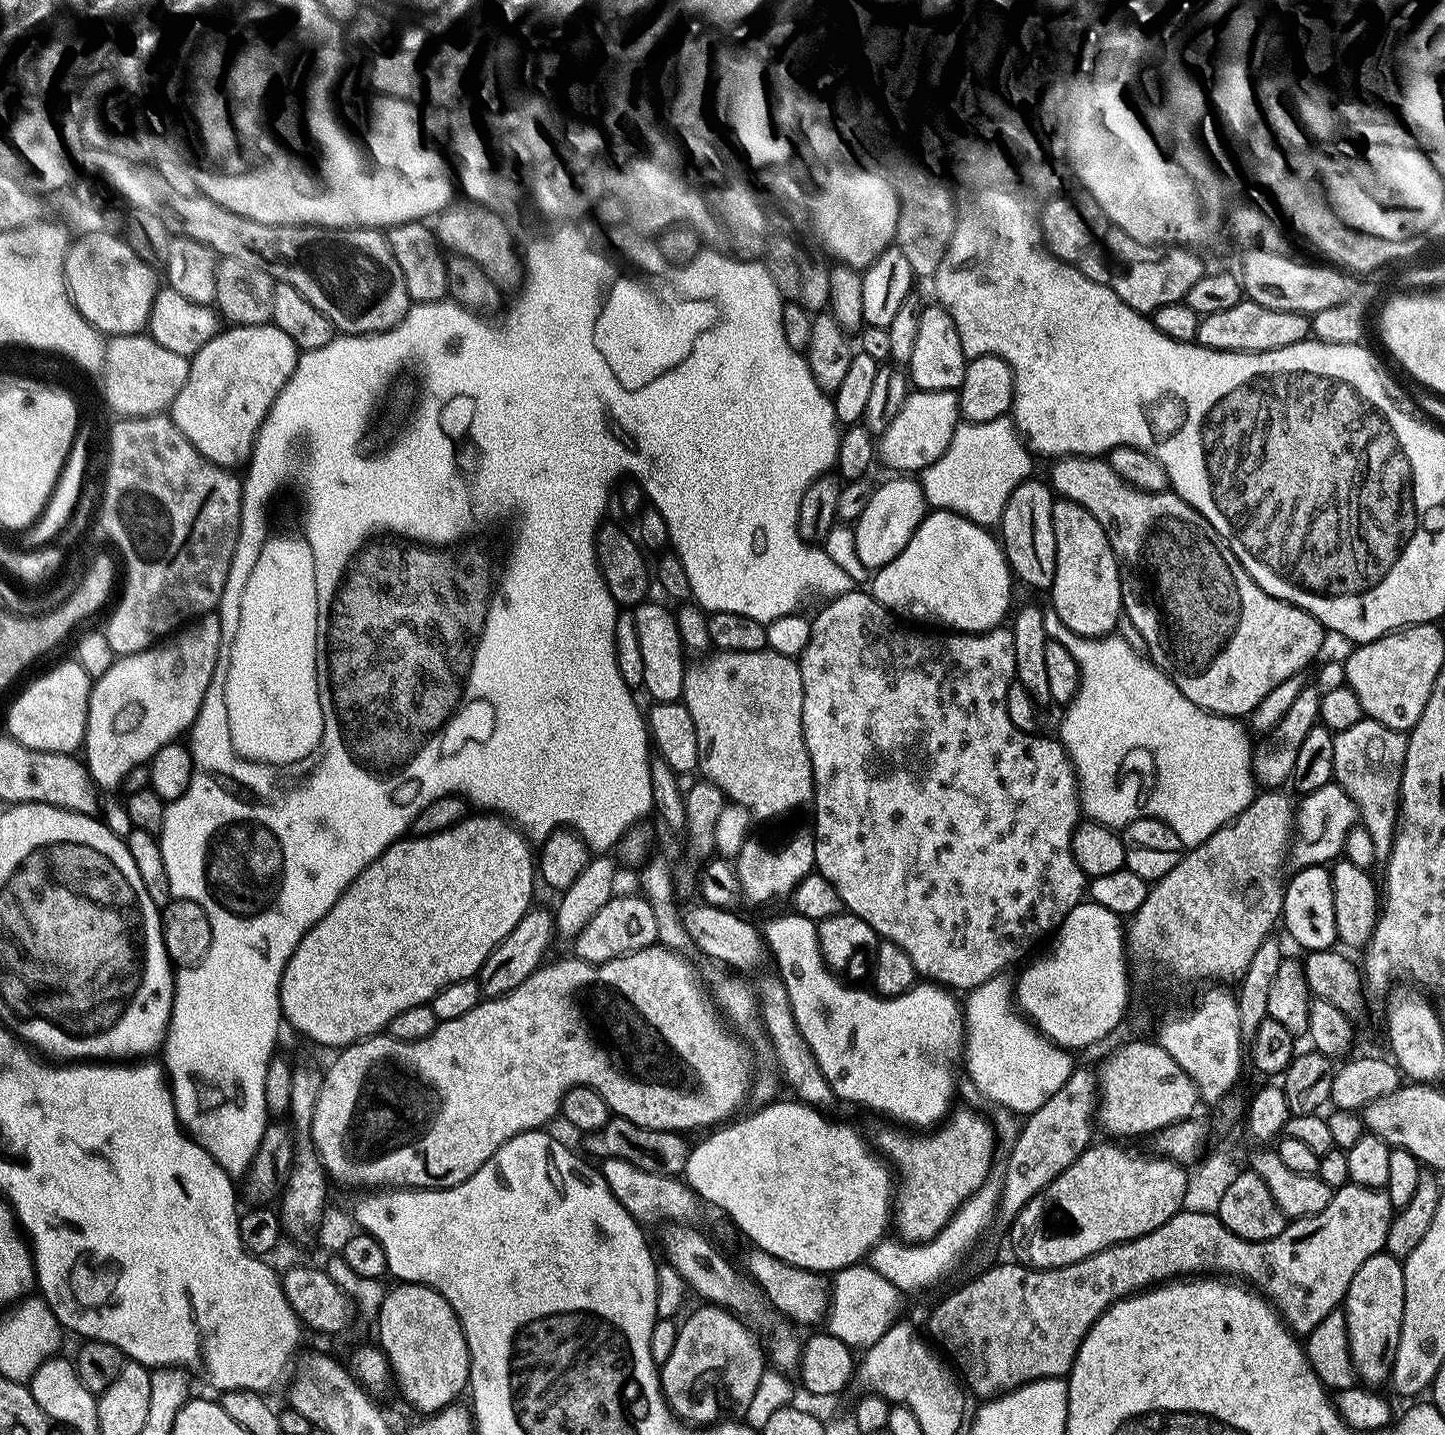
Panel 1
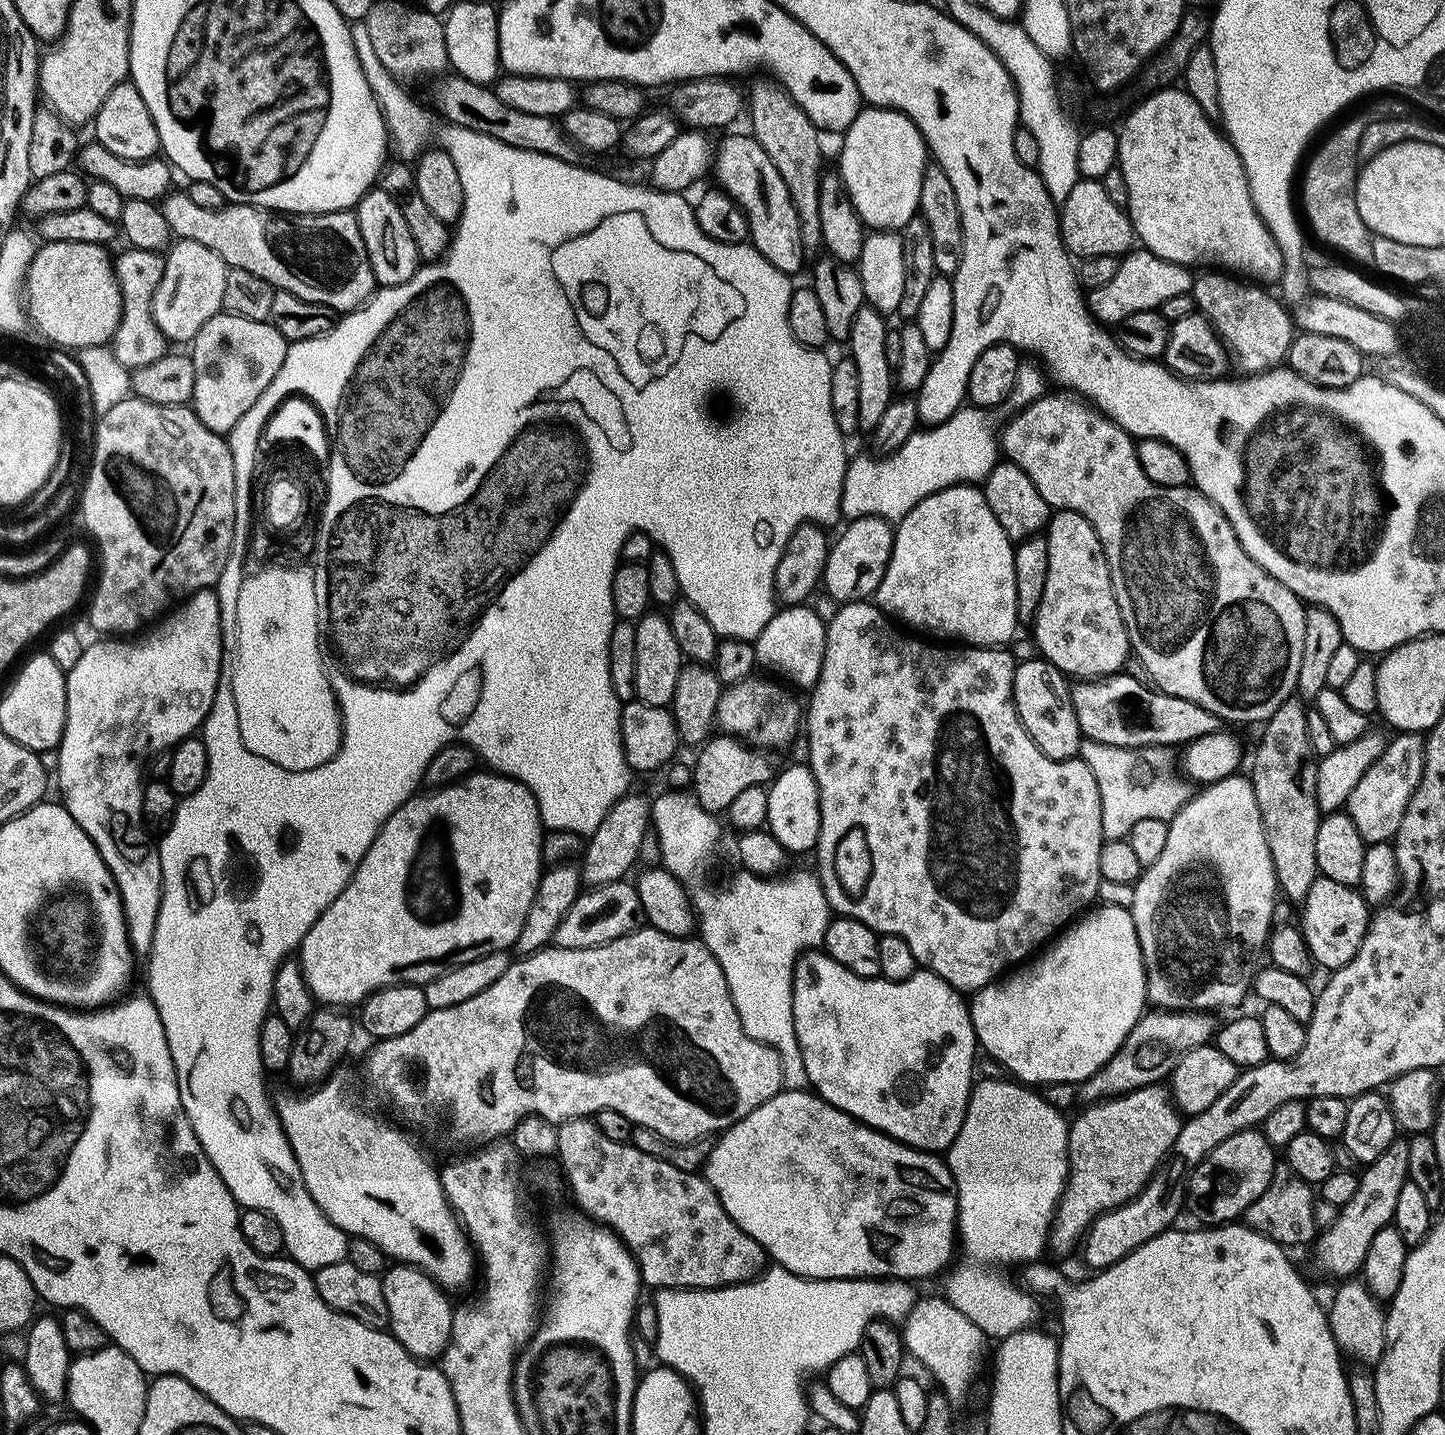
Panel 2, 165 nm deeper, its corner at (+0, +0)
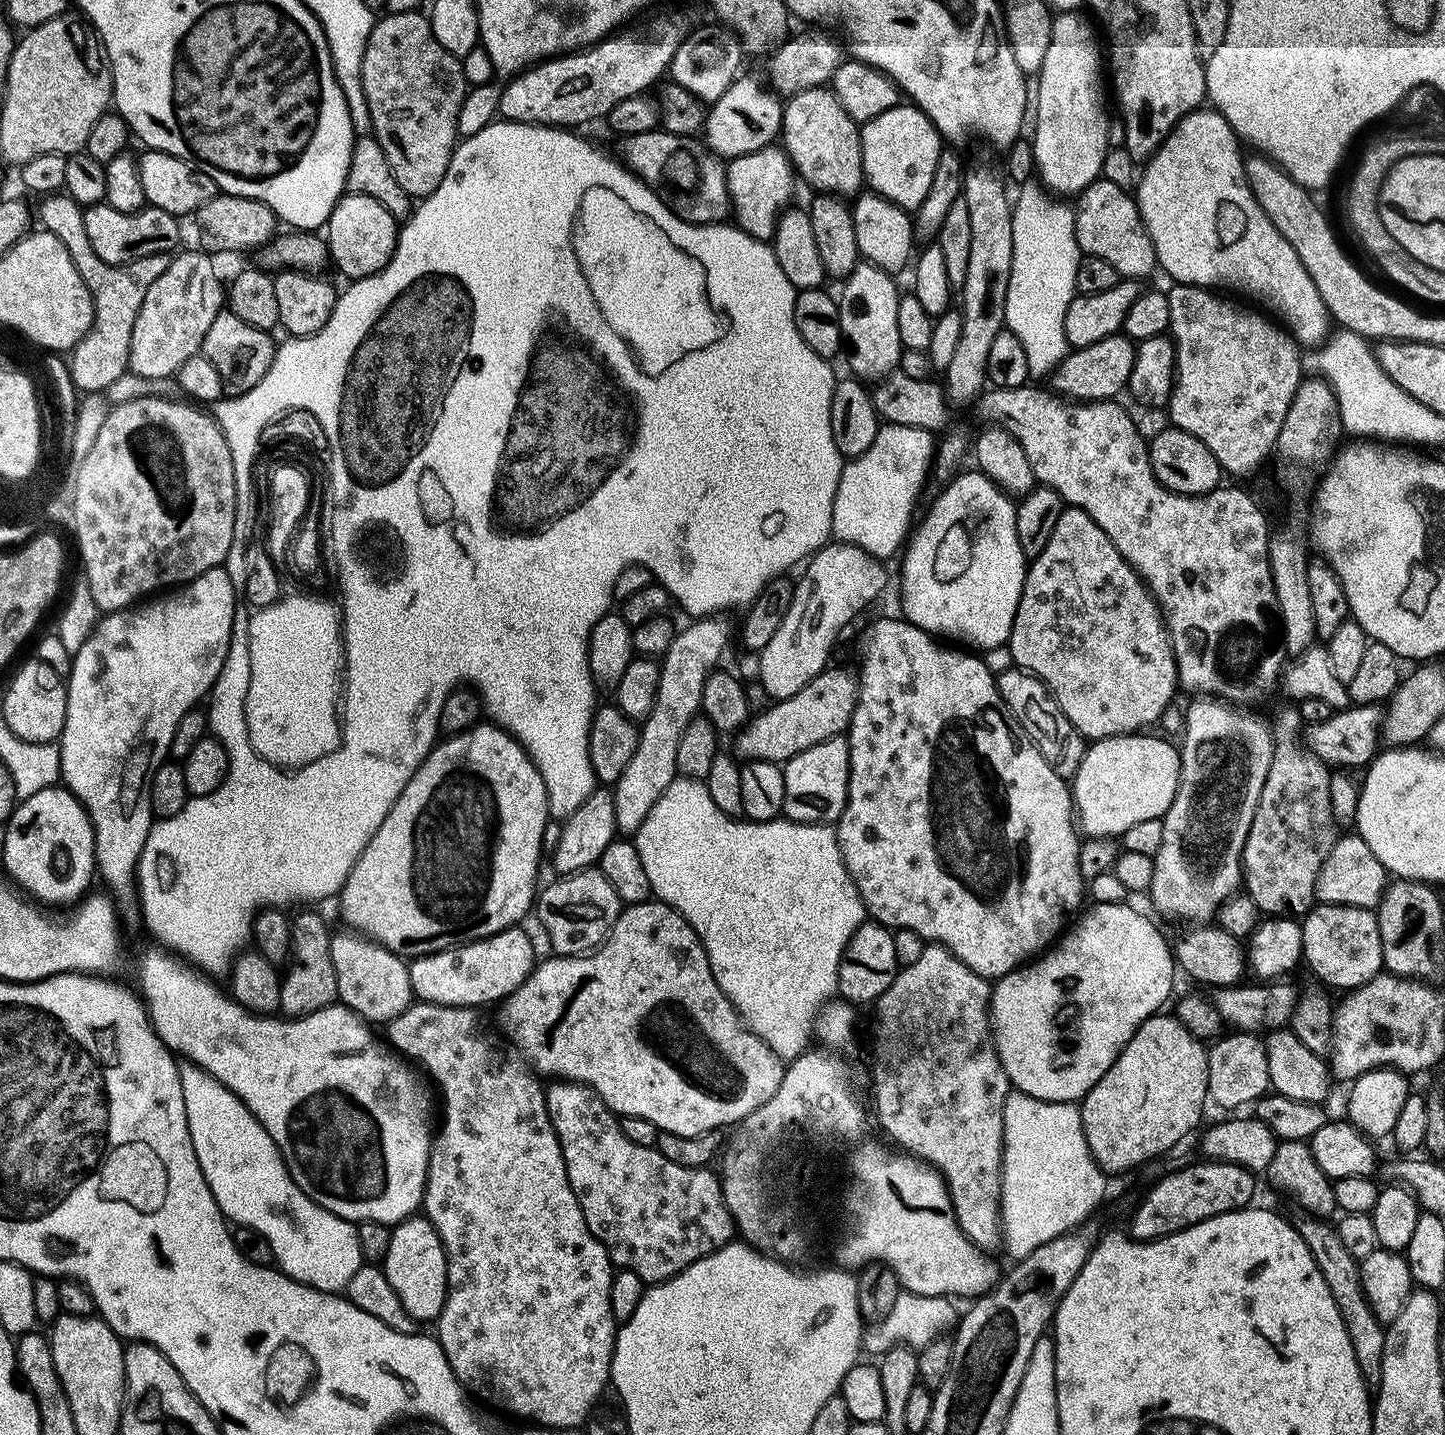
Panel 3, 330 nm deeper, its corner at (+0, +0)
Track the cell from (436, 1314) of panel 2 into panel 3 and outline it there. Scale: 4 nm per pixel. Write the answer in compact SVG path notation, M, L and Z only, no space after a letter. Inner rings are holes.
M417 1214L407 1220L401 1220L399 1224L392 1228L390 1238L390 1250L386 1253L386 1258L382 1265L384 1277L394 1286L394 1294L402 1300L402 1306L417 1322L435 1322L440 1318L440 1311L444 1308L444 1303L448 1297L448 1263L442 1242L434 1230L434 1226L423 1215Z

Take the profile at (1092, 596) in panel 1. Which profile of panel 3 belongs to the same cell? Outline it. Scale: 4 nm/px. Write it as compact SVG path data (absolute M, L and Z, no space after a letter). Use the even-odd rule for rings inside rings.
M1071 506L1065 507L1062 515L1058 518L1058 526L1054 526L1054 534L1050 534L1050 542L1046 542L1046 550L1038 554L1027 565L1024 574L1024 585L1022 594L1018 602L1018 610L1014 614L1012 629L1008 635L1006 651L1012 655L1011 663L1015 667L1024 669L1025 672L1032 672L1039 680L1052 691L1052 697L1058 702L1062 714L1070 723L1080 731L1081 736L1089 741L1102 740L1106 736L1122 736L1125 734L1136 734L1147 724L1152 724L1168 708L1168 703L1172 700L1172 695L1178 692L1178 681L1176 679L1176 660L1172 656L1172 641L1167 628L1164 627L1164 617L1160 614L1160 609L1156 607L1156 601L1152 599L1152 593L1144 587L1136 571L1129 566L1126 558L1118 554L1114 542L1106 538L1106 534L1080 508Z

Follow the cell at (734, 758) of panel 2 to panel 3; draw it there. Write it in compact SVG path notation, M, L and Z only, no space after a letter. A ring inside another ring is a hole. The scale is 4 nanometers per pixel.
M835 666L825 668L793 696L777 699L771 707L755 713L748 723L735 733L735 755L744 762L768 760L780 766L790 758L802 754L802 750L818 746L818 742L826 742L833 736L847 733L848 723L856 705L857 687L858 680L853 673L851 676L846 669Z

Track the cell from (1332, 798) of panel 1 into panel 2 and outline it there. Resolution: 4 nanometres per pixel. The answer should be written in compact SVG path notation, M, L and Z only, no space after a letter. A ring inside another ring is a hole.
M1401 732L1393 736L1374 766L1358 778L1358 786L1354 786L1346 805L1348 816L1354 826L1358 826L1358 834L1365 845L1382 844L1395 837L1402 814L1406 814L1406 806L1422 778L1425 737L1419 732Z

